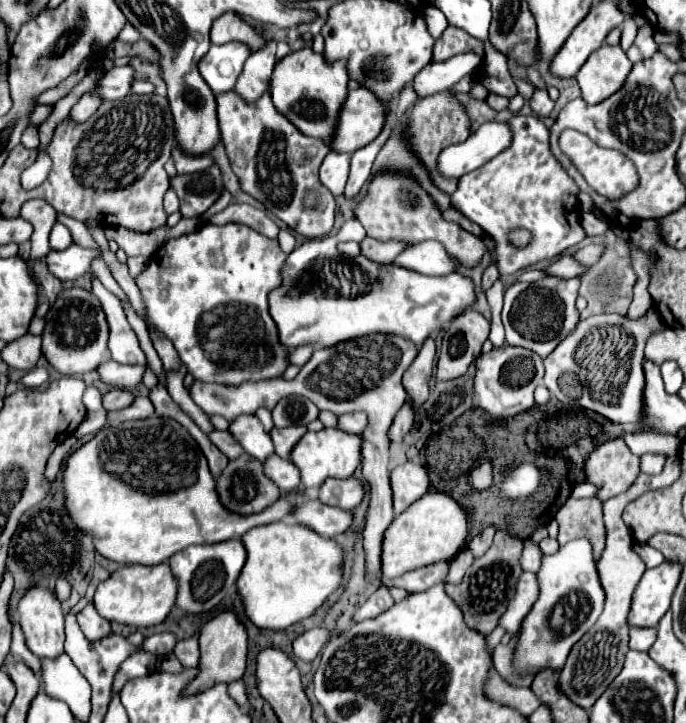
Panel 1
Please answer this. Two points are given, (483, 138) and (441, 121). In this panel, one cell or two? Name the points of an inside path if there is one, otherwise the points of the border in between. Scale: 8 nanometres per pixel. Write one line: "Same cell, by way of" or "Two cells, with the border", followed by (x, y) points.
Two cells, with the border (459, 180), (448, 179), (448, 177), (443, 176), (439, 172), (439, 154), (449, 146), (464, 142), (472, 132)

